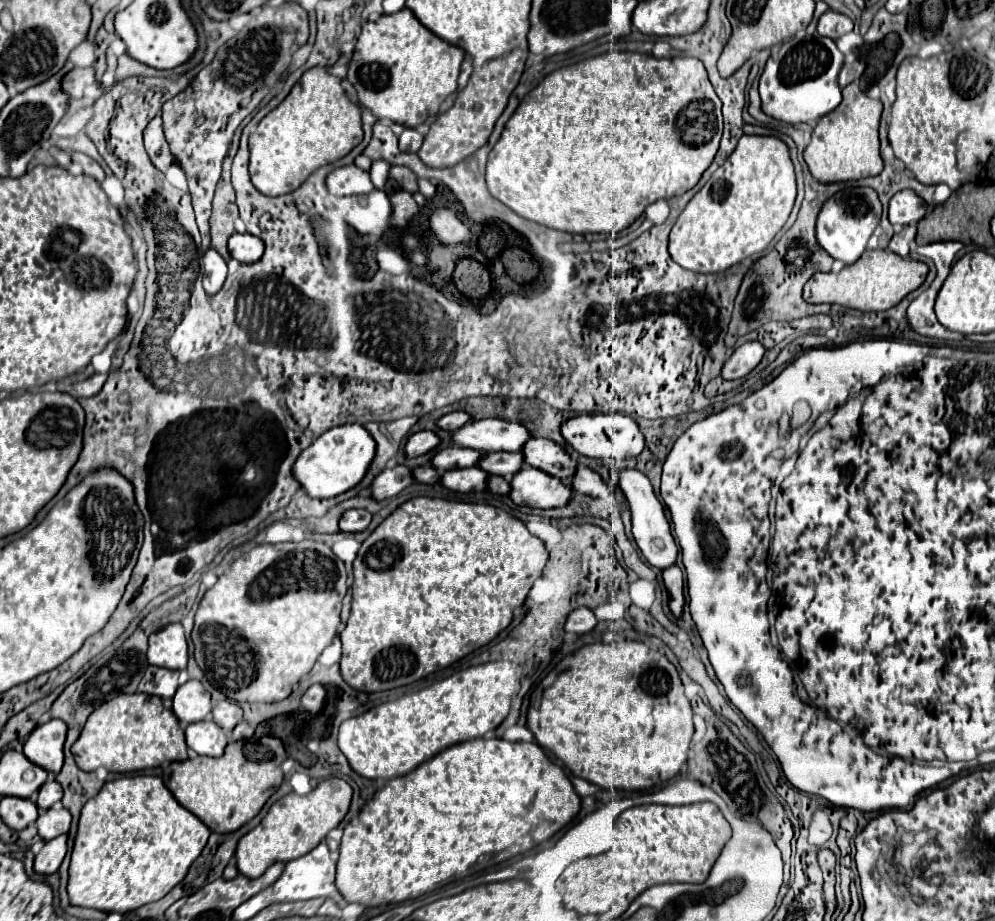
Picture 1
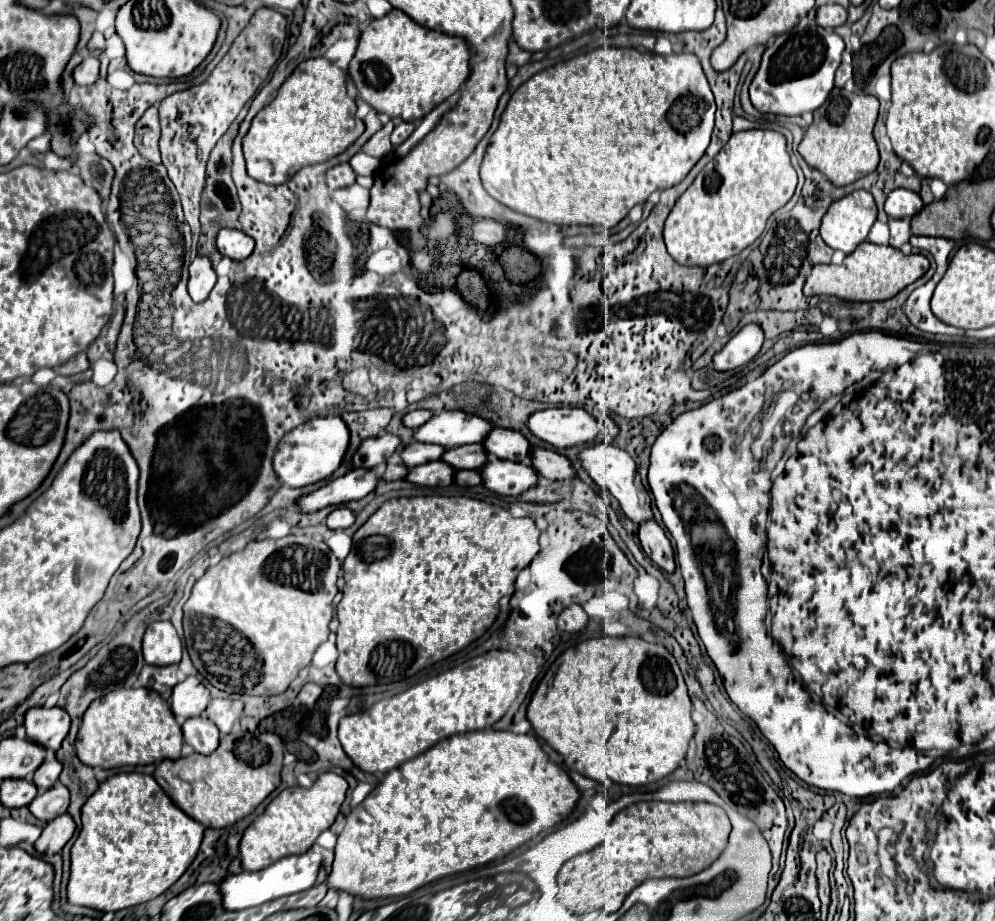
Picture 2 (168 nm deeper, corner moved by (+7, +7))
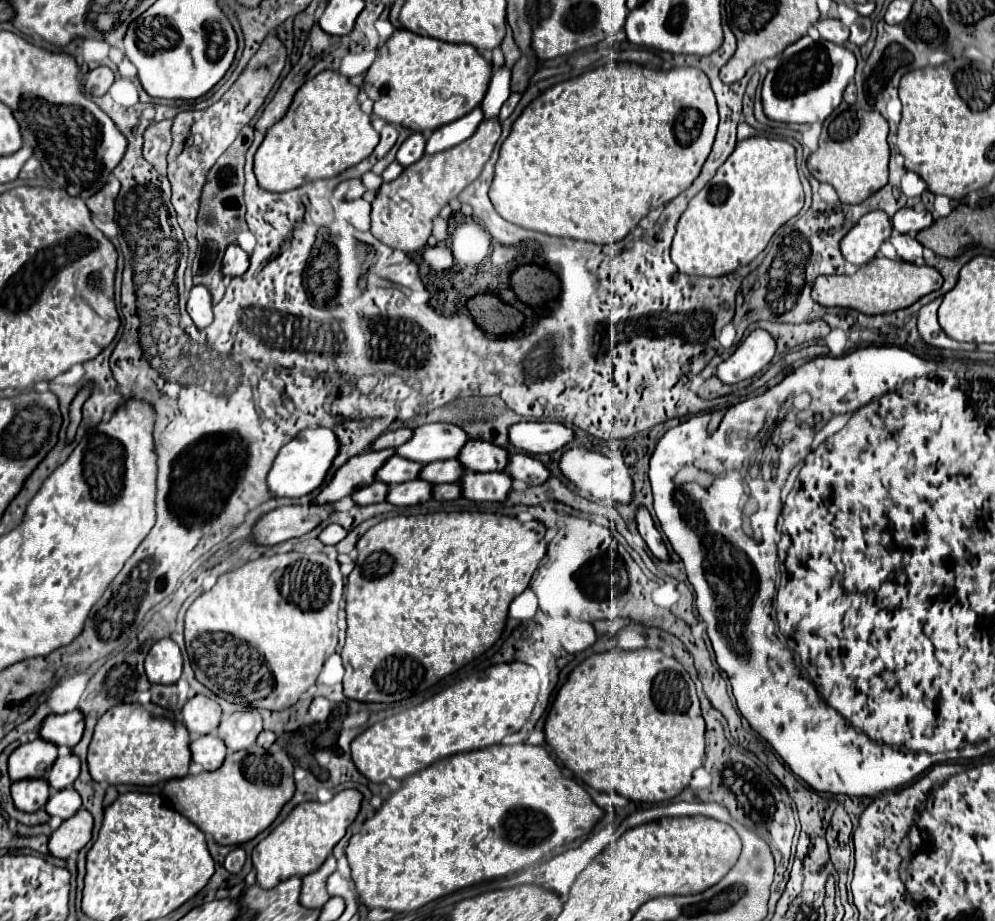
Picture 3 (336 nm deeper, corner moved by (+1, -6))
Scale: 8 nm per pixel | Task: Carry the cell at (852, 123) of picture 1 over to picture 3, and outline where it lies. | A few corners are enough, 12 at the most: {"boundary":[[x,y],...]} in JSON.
{"boundary":[[841,105],[823,123],[811,175],[843,203],[887,185],[889,125]]}

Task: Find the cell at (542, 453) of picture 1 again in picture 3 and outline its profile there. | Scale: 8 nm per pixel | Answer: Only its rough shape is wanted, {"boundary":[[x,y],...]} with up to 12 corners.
{"boundary":[[469,439],[457,459],[463,469],[505,471],[507,451]]}

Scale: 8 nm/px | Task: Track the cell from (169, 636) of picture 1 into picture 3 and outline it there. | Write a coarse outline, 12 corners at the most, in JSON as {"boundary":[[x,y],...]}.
{"boundary":[[173,639],[157,641],[145,657],[151,683],[175,683],[183,657]]}

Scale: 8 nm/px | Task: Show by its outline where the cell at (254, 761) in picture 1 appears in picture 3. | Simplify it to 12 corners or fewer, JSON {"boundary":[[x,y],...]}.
{"boundary":[[277,745],[171,779],[163,797],[215,843],[247,843],[293,793]]}

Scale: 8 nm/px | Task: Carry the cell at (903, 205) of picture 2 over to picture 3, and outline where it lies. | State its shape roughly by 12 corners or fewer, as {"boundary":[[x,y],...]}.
{"boundary":[[899,209],[893,229],[899,233],[919,233],[931,223],[929,211]]}

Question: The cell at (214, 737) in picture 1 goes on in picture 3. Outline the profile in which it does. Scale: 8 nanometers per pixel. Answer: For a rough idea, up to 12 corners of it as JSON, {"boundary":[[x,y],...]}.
{"boundary":[[193,737],[193,761],[215,771],[225,761],[219,737]]}

